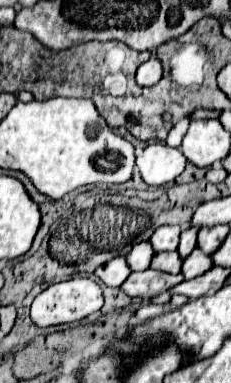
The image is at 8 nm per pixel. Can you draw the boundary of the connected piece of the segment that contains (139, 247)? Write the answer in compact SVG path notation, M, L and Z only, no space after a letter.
M137 241L137 243L133 243L133 247L125 259L127 259L127 265L131 267L131 271L145 271L149 267L151 257L153 257L153 249L151 249L149 241Z

